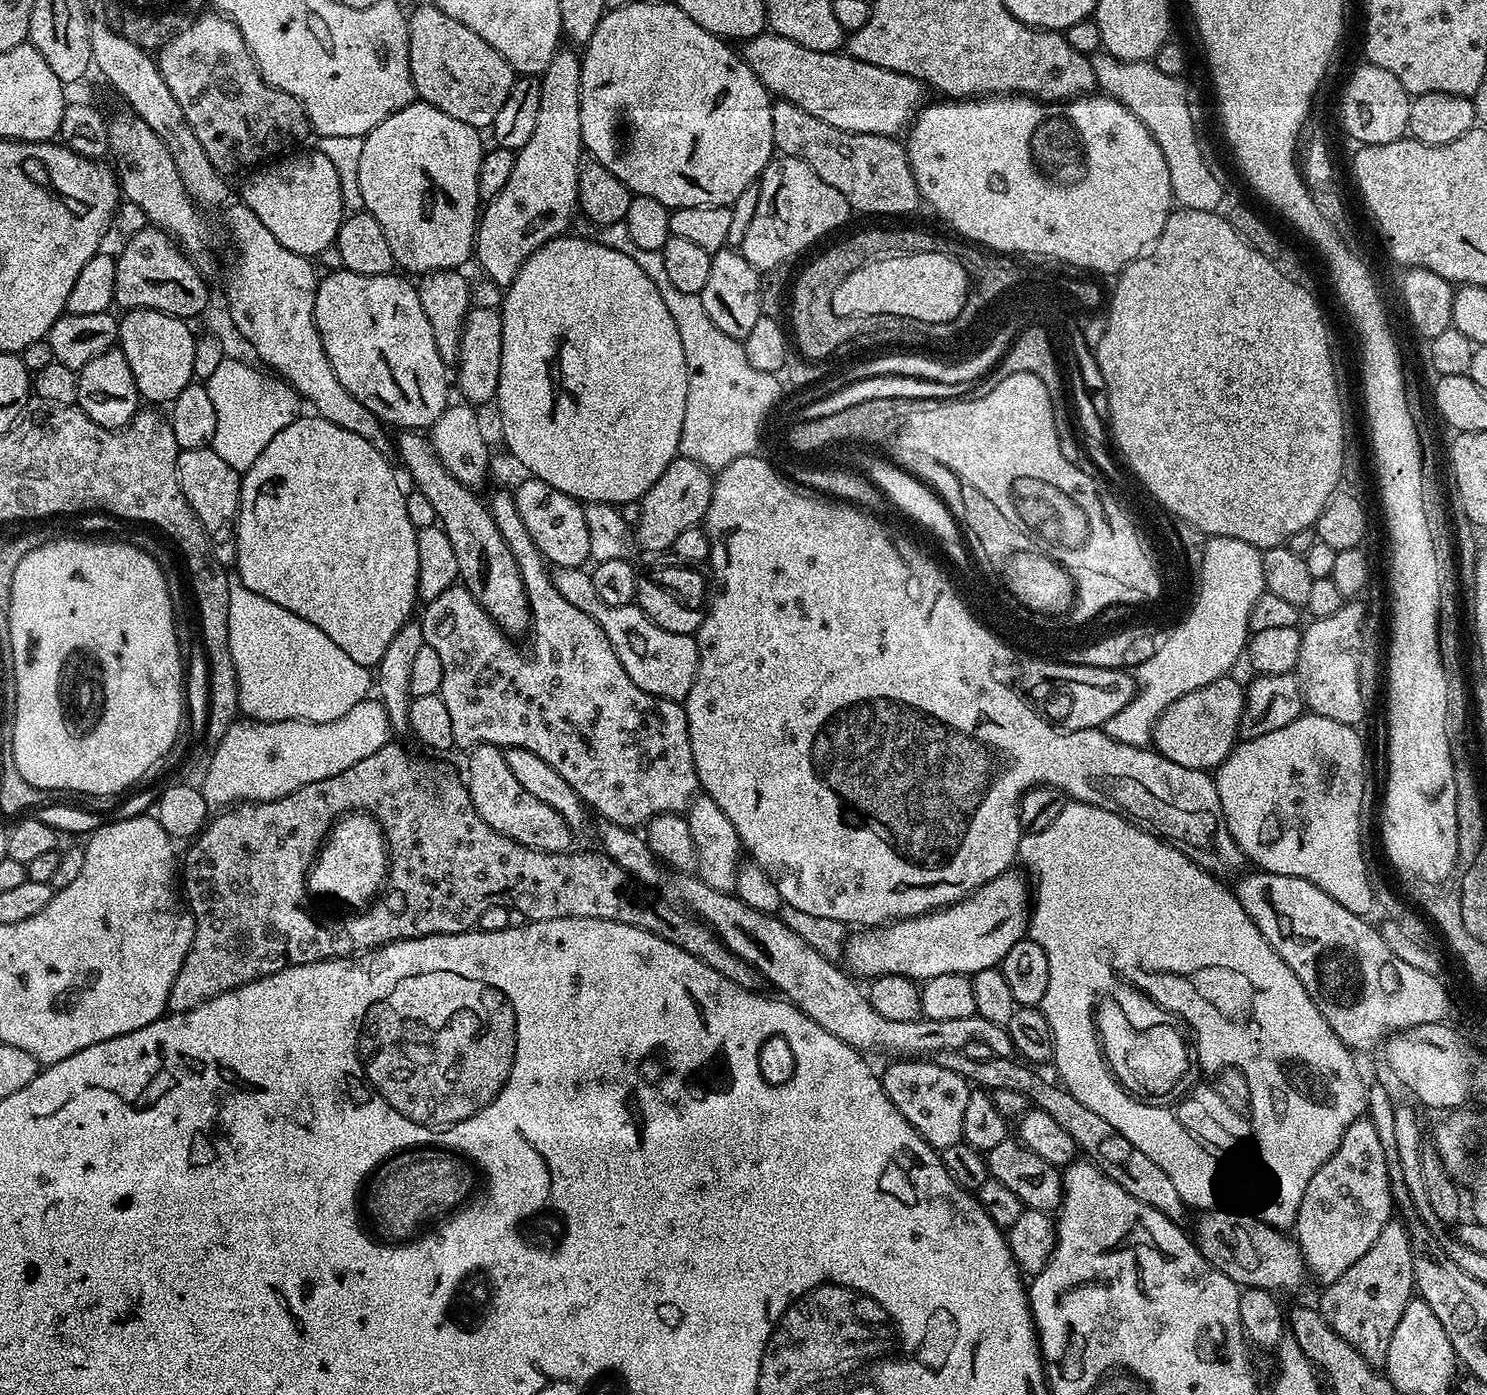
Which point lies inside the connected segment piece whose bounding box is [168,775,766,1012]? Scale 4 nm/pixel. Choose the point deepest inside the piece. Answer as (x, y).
(246, 875)

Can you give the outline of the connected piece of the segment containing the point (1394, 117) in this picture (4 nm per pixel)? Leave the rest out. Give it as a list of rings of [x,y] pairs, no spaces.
[[[1364,62],[1361,68],[1352,72],[1348,85],[1344,88],[1344,97],[1340,100],[1340,120],[1344,128],[1357,141],[1357,145],[1385,144],[1405,139],[1409,135],[1410,106],[1412,100],[1407,90],[1390,74],[1378,66]]]

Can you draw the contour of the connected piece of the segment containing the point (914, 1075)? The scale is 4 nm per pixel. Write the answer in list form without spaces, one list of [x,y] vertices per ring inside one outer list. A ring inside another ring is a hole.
[[[896,1058],[885,1072],[882,1083],[890,1102],[898,1106],[902,1118],[914,1126],[914,1130],[930,1147],[943,1150],[962,1140],[962,1118],[966,1115],[966,1102],[970,1080],[963,1072],[946,1070],[928,1058]]]

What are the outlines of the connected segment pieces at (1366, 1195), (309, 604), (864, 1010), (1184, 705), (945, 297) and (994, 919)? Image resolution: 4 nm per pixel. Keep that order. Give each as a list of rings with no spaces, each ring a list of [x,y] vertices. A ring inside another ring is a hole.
[[[1361,1118],[1342,1134],[1338,1150],[1310,1178],[1302,1206],[1294,1225],[1294,1239],[1300,1245],[1304,1263],[1314,1277],[1327,1286],[1342,1278],[1374,1241],[1394,1216],[1391,1184],[1388,1181],[1386,1159],[1378,1132],[1371,1119]]]
[[[301,414],[284,430],[271,439],[270,444],[255,458],[254,464],[243,473],[240,481],[240,513],[236,515],[234,533],[236,532],[236,572],[239,583],[245,584],[254,594],[262,594],[262,598],[270,598],[270,602],[278,602],[282,610],[290,610],[290,614],[298,614],[298,618],[306,618],[330,642],[334,642],[354,662],[365,666],[379,664],[382,654],[386,654],[386,646],[398,634],[398,630],[413,619],[412,607],[418,604],[418,542],[416,527],[411,524],[406,512],[406,492],[400,489],[400,480],[392,469],[390,461],[384,457],[381,449],[375,448],[366,438],[358,438],[350,430],[342,430],[342,426],[334,426],[326,418],[315,414]]]
[[[814,950],[808,952],[808,978],[806,980],[776,980],[772,986],[792,1001],[796,1007],[802,1009],[808,1017],[813,1018],[814,1022],[818,1022],[824,1030],[830,1031],[830,1034],[834,1034],[836,1038],[840,1038],[851,1048],[855,1048],[856,1051],[866,1054],[880,1050],[882,1052],[896,1052],[892,1054],[898,1056],[926,1056],[937,1052],[961,1051],[967,1042],[978,1041],[986,1042],[986,1046],[991,1048],[994,1056],[1013,1057],[1015,1055],[1013,1042],[1005,1025],[990,1022],[978,1013],[955,1020],[936,1020],[923,1017],[912,1021],[890,1021],[870,1006],[865,989],[859,988],[855,982],[857,983],[839,963],[828,960],[818,950]]]
[[[1232,674],[1218,677],[1193,692],[1186,693],[1170,705],[1156,720],[1152,727],[1151,743],[1155,751],[1165,756],[1170,762],[1178,762],[1178,766],[1198,768],[1201,770],[1215,770],[1227,758],[1238,743],[1240,731],[1240,715],[1244,709],[1245,685],[1239,684]]]
[[[948,252],[888,258],[854,270],[834,290],[833,310],[840,316],[894,314],[918,323],[950,323],[966,302],[970,279],[963,263]]]
[[[1009,870],[956,904],[936,908],[921,916],[853,931],[843,947],[843,963],[857,977],[898,974],[917,982],[925,982],[940,974],[972,978],[977,972],[995,968],[1006,954],[1010,954],[1014,942],[1028,936],[1033,893],[1029,881],[1021,876],[1016,870]]]

